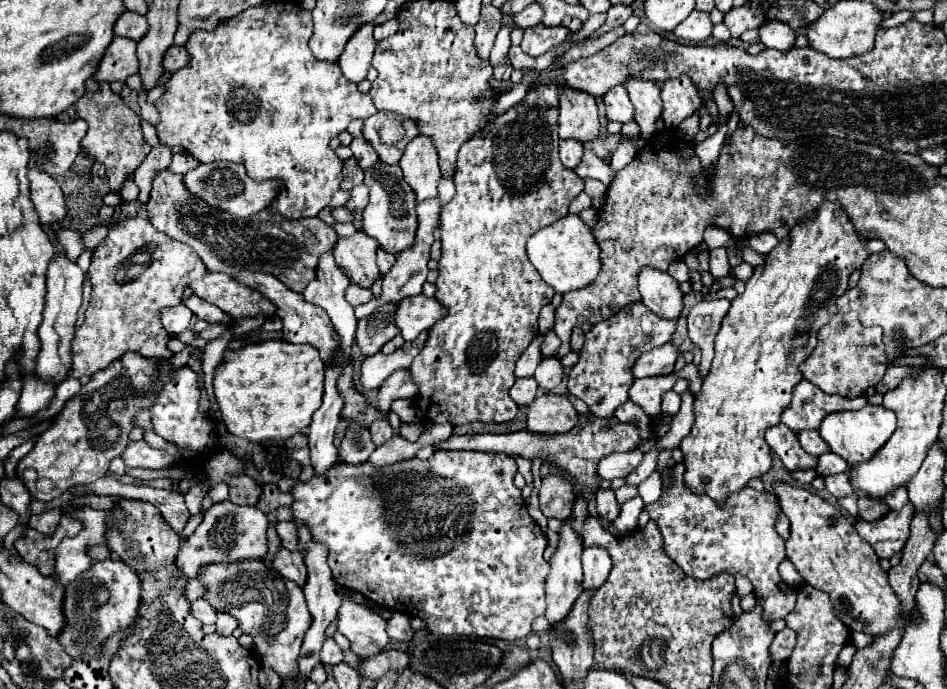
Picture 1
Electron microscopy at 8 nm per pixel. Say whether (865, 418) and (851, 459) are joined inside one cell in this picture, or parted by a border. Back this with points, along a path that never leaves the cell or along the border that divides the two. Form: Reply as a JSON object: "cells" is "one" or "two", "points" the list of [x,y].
{"cells":"one","points":[[856,439]]}

